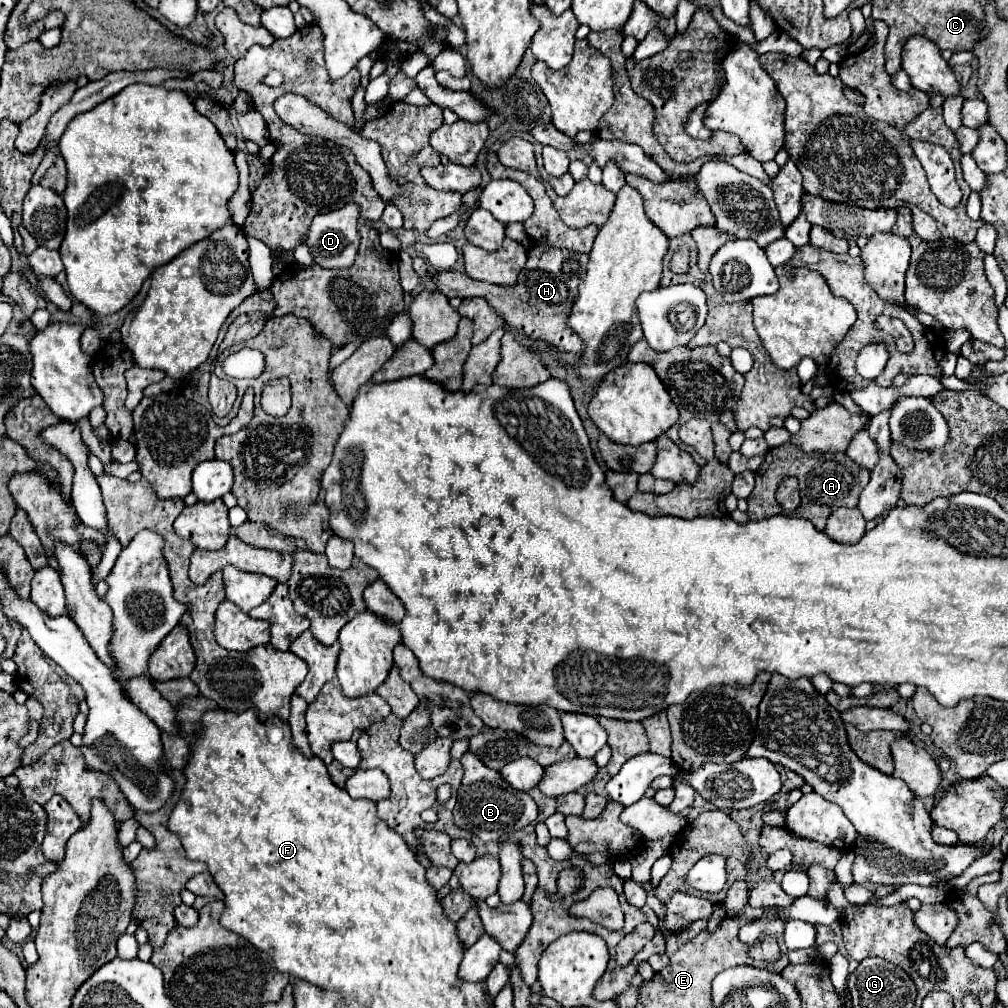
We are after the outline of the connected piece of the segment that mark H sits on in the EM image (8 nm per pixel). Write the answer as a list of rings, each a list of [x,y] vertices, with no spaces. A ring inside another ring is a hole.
[[[532,247],[528,251],[528,261],[514,287],[500,287],[500,285],[476,281],[476,279],[470,279],[466,273],[458,273],[458,271],[440,271],[434,277],[434,283],[436,283],[436,289],[444,293],[446,297],[462,297],[462,299],[482,297],[506,321],[508,327],[532,339],[542,339],[546,343],[552,343],[562,351],[580,355],[584,349],[582,339],[572,329],[568,329],[566,319],[578,295],[578,285],[586,273],[586,263],[588,263],[586,253],[572,253],[570,249],[562,251],[562,249],[550,247],[536,255],[536,249]]]

